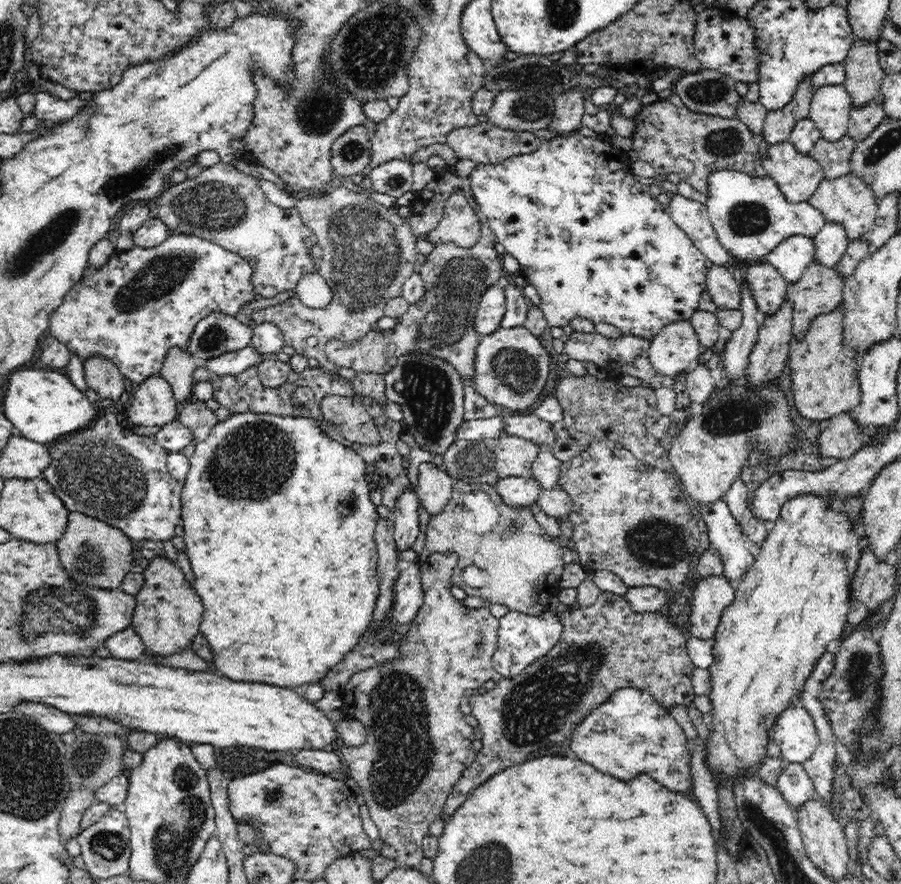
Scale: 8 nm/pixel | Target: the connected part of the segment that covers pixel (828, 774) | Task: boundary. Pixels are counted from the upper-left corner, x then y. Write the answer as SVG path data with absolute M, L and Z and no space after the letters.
M806 690L799 694L798 705L804 707L813 718L819 737L819 744L815 753L803 762L803 767L812 779L816 795L820 799L830 802L834 790L834 763L836 762L836 748L834 747L834 733L826 716L823 704Z

